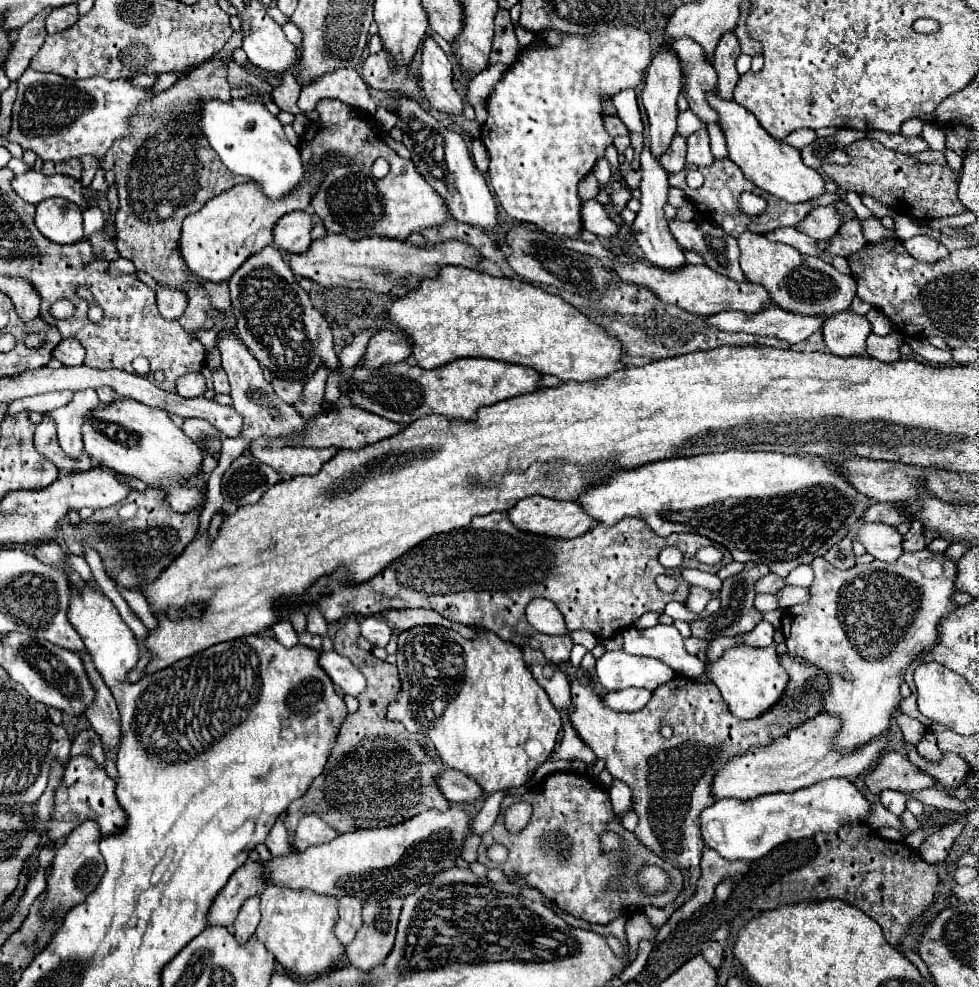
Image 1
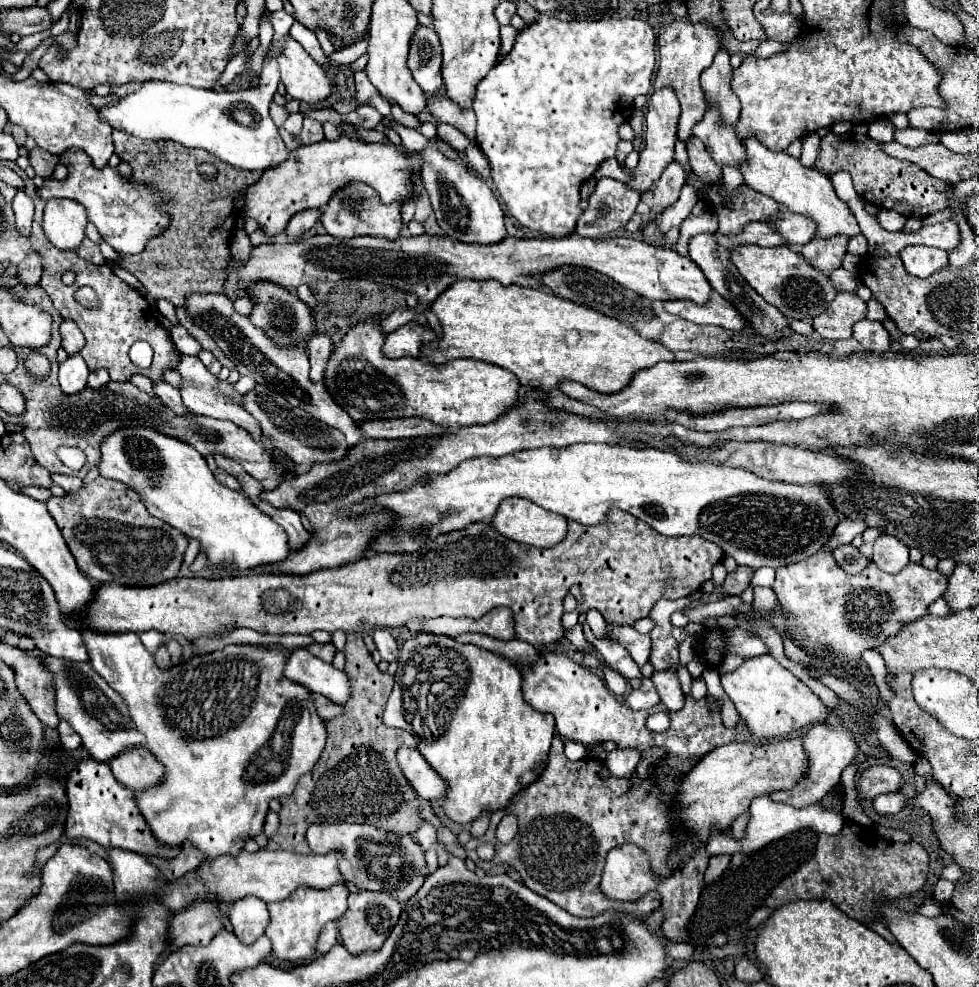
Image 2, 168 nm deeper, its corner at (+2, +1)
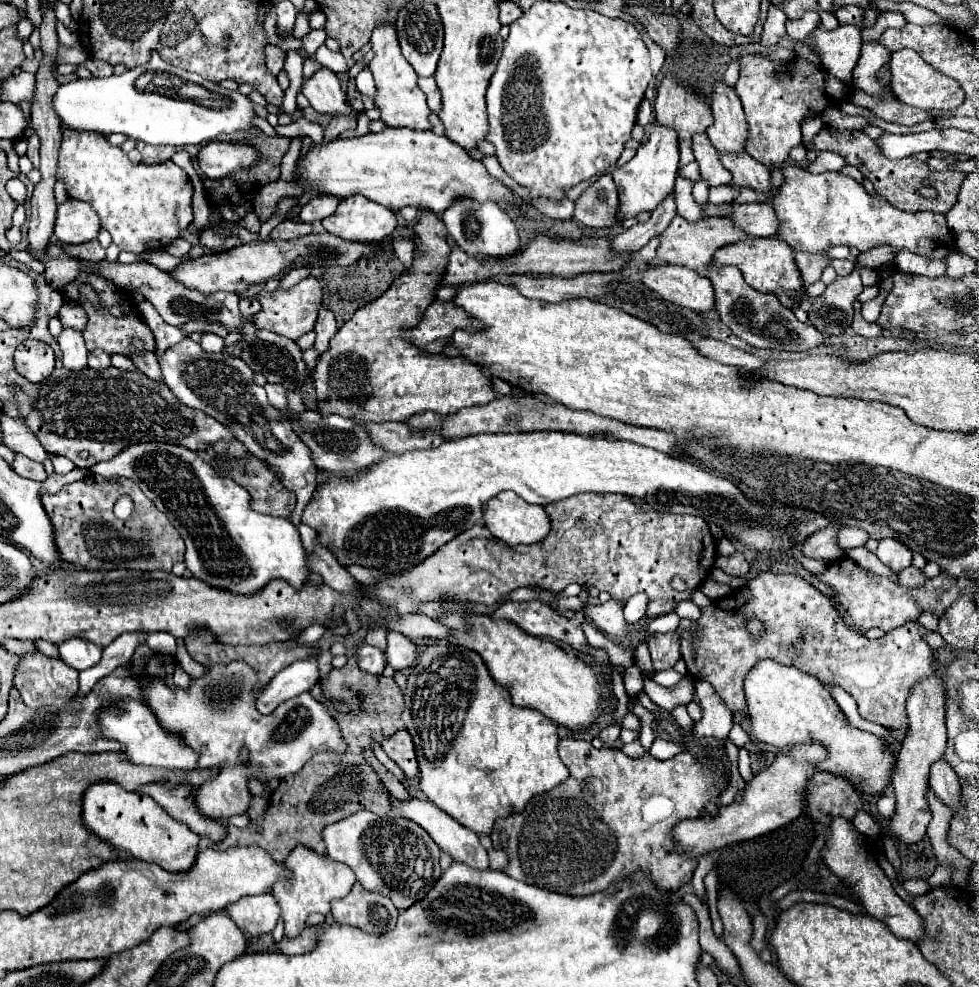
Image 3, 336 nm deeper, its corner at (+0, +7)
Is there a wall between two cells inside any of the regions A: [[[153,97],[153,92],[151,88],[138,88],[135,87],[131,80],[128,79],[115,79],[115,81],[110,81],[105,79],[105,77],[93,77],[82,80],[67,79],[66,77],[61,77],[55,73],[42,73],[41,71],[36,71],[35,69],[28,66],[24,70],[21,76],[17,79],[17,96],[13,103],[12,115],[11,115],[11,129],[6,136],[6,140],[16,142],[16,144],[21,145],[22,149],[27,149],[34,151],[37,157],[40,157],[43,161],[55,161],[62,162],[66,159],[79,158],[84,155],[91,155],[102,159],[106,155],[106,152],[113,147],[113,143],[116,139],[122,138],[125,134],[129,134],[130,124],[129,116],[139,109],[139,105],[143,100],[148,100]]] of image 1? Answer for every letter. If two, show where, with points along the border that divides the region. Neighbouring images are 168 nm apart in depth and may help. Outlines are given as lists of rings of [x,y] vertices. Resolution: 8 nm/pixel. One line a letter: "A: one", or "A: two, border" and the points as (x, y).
A: one

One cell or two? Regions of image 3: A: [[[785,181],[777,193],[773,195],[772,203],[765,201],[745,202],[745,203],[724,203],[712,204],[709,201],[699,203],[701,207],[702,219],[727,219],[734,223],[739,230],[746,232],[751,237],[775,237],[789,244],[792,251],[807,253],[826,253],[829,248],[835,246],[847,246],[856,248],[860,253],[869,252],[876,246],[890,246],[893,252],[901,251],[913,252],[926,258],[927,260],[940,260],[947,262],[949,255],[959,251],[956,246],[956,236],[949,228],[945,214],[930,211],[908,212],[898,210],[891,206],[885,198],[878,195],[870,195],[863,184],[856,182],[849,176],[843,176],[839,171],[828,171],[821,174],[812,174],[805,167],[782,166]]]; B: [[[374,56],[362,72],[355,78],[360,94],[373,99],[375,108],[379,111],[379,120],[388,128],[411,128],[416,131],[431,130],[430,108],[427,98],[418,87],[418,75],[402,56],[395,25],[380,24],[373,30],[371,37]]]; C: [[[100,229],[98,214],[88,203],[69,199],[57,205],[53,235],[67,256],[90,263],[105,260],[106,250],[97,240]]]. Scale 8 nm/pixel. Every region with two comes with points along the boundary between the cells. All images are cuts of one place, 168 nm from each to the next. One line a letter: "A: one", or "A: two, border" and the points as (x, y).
A: two, border (771, 203), (770, 205), (777, 220), (775, 236)
B: two, border (366, 67), (371, 71), (374, 82), (375, 95), (373, 98)
C: two, border (96, 239), (90, 239), (77, 244), (60, 244)

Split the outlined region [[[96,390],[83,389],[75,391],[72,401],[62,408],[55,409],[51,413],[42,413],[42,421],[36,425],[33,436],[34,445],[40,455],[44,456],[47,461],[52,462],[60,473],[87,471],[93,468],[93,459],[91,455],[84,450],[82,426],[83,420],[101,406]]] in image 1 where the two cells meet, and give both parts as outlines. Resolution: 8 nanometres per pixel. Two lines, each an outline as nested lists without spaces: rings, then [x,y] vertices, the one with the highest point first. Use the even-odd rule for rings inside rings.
[[[83,389],[75,391],[72,401],[62,408],[50,413],[57,426],[57,437],[64,454],[71,458],[78,458],[84,450],[82,426],[83,420],[101,406],[96,390]]]
[[[42,413],[41,415],[42,421],[36,425],[33,436],[34,445],[40,455],[52,462],[63,474],[87,471],[93,468],[93,459],[86,450],[82,450],[78,458],[71,458],[64,454],[59,446],[54,419],[51,418],[50,413]]]

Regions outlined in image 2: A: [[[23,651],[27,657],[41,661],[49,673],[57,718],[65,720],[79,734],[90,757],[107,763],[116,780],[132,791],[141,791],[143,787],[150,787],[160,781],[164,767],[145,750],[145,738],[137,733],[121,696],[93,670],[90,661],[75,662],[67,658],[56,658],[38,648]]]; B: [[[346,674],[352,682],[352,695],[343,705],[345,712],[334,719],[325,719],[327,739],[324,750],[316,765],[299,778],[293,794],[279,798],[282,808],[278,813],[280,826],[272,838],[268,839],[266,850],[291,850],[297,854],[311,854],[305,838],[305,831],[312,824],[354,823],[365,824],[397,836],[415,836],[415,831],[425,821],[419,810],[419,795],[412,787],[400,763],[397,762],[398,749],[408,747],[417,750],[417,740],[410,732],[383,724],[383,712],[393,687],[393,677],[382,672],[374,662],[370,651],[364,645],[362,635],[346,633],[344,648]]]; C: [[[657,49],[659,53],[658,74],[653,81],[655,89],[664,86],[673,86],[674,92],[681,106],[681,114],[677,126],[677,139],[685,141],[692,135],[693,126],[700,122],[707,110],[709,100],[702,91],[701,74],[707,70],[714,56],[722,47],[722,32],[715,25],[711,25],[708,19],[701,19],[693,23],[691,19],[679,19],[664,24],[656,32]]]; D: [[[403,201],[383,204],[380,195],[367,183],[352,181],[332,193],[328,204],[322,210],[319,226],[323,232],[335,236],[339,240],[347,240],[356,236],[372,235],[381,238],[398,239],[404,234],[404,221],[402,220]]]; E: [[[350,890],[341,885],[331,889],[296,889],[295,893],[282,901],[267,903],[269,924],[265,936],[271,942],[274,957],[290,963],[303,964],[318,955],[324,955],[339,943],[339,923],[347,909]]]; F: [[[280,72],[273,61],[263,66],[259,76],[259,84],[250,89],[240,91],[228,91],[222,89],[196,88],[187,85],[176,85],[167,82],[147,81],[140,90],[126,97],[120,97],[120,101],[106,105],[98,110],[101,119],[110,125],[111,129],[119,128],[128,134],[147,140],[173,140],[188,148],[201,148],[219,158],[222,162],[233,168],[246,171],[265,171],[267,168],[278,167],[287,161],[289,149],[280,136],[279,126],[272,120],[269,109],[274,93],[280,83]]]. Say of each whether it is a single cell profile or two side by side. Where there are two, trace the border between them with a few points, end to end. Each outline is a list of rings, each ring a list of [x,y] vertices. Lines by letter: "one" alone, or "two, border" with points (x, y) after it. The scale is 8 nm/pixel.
A: two, border (144, 747), (134, 745), (126, 748), (110, 757), (107, 762)
B: one
C: one
D: one
E: two, border (336, 921), (329, 921), (320, 930), (316, 944), (316, 952), (318, 954)
F: one

